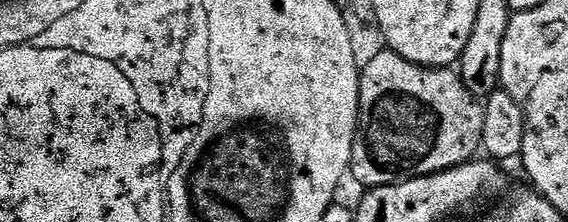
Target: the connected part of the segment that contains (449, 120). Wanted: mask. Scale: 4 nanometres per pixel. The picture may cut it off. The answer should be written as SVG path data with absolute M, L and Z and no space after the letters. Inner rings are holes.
M376 52L368 61L363 61L360 70L360 121L352 143L351 179L364 184L365 189L381 188L457 168L481 151L483 121L483 103L466 90L459 71L423 68L414 62L406 62L406 58L396 52Z

